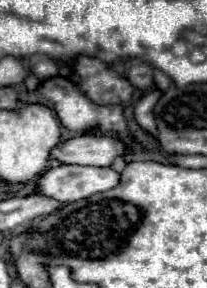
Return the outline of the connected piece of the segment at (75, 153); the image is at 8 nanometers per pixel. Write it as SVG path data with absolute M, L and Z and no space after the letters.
M85 134L53 148L53 160L81 166L111 166L117 156L125 156L127 144L113 136Z

